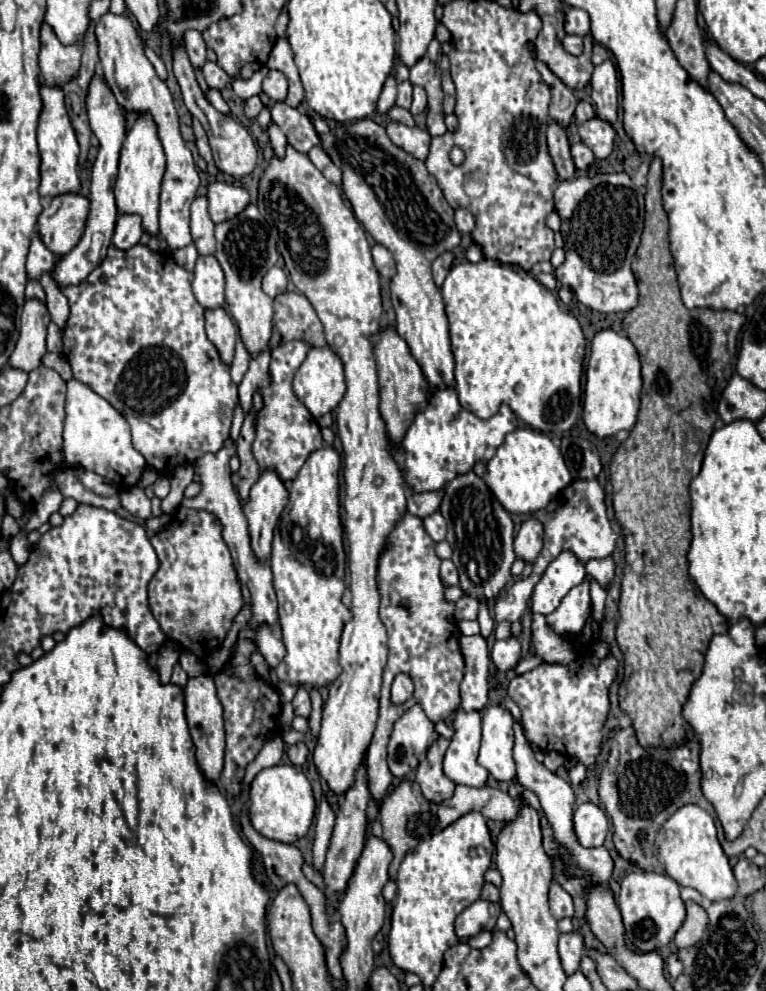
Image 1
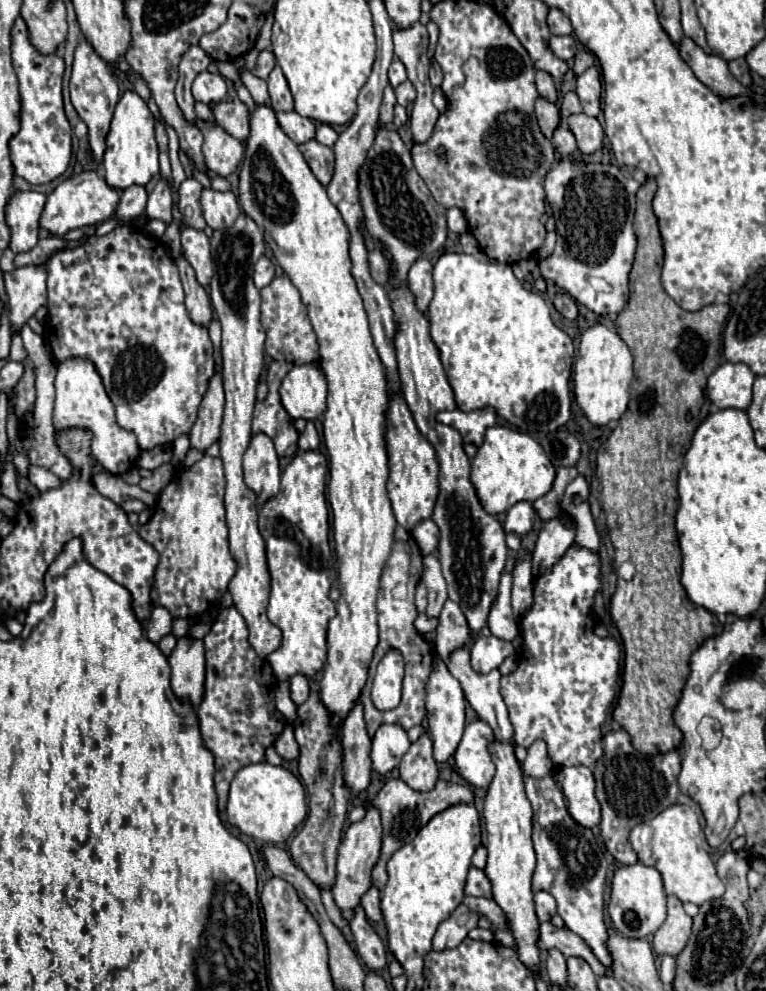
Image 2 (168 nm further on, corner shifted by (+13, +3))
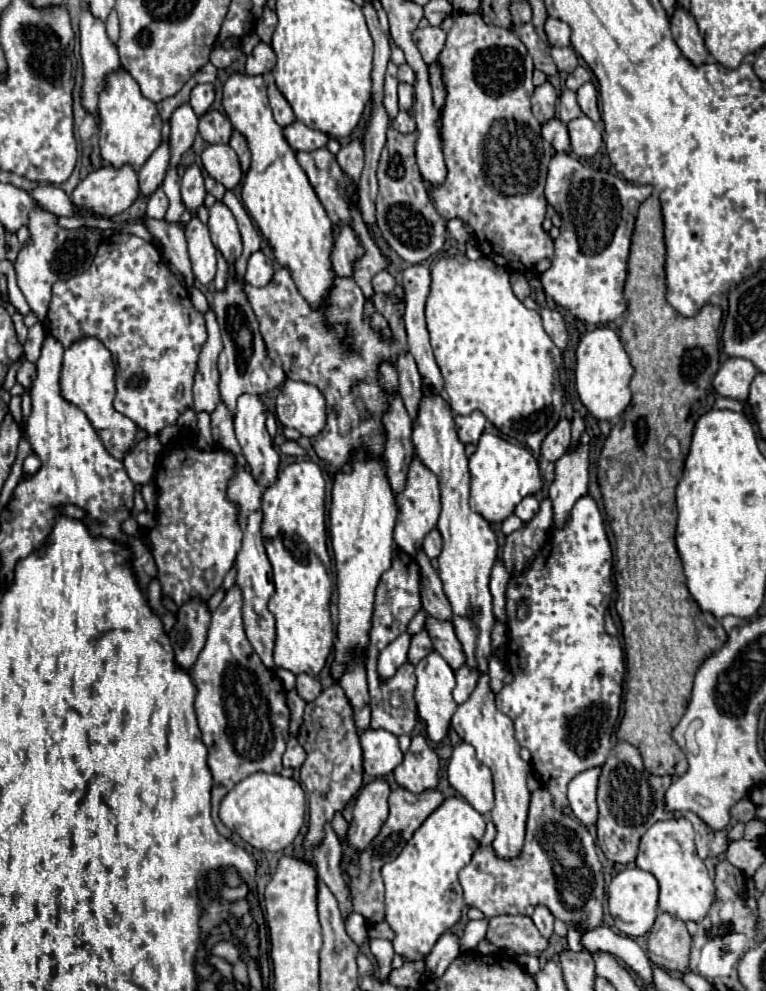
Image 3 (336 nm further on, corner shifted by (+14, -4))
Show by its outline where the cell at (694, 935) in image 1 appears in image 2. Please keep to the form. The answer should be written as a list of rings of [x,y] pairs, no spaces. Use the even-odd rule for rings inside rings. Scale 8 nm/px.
[[[673,895],[667,897],[669,915],[653,937],[653,951],[659,955],[677,955],[691,935],[691,917],[683,911],[683,903]]]

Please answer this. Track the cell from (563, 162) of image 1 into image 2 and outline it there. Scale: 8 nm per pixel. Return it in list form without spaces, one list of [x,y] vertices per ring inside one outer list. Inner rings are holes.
[[[537,99],[535,103],[535,115],[537,115],[537,121],[539,121],[539,127],[541,127],[541,133],[551,139],[557,125],[559,125],[559,111],[553,103],[545,101],[545,99]]]

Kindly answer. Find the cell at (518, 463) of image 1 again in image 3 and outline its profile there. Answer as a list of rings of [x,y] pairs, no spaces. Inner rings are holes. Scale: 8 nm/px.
[[[490,433],[482,434],[482,438],[478,440],[478,446],[476,446],[476,452],[470,456],[470,474],[472,474],[472,482],[470,482],[470,506],[482,518],[486,518],[488,522],[504,522],[514,512],[516,504],[524,496],[542,490],[542,484],[544,484],[540,468],[538,468],[538,462],[534,460],[532,452],[526,446],[510,443],[507,440],[502,440],[502,437],[498,435]]]

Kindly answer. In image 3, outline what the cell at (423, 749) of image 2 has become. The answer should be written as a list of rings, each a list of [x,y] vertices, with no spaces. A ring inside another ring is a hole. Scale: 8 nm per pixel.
[[[412,736],[410,750],[404,754],[404,760],[394,768],[394,778],[402,788],[420,794],[438,786],[438,768],[440,760],[436,752],[426,744],[426,738]]]

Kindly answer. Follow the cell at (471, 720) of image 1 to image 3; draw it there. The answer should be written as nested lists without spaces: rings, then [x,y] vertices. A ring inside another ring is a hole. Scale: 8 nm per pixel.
[[[430,652],[426,658],[422,658],[422,662],[418,662],[416,666],[416,708],[418,708],[418,716],[426,722],[428,736],[434,742],[440,742],[450,730],[450,718],[456,710],[456,702],[452,698],[454,684],[456,684],[454,670],[448,666],[448,662],[438,652]]]

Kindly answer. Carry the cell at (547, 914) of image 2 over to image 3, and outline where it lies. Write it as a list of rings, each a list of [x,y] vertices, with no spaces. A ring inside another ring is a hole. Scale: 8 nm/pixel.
[[[536,906],[534,914],[532,914],[532,920],[536,924],[536,928],[540,930],[540,934],[550,940],[550,936],[554,934],[554,916],[550,914],[550,910],[546,906]]]

